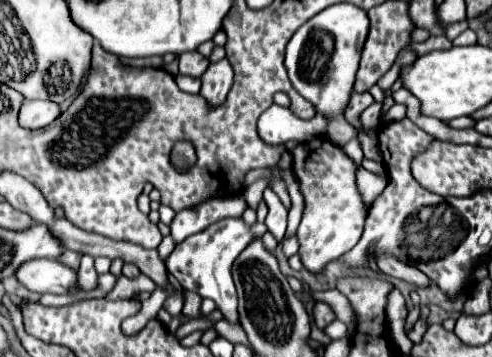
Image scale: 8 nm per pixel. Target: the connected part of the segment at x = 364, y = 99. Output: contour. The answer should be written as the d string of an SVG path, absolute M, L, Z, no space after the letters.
M353 92L353 94L351 94L351 100L349 100L347 108L345 108L345 118L347 118L355 128L361 128L361 124L357 124L357 118L359 118L359 114L361 114L367 106L371 106L371 104L373 104L373 96L371 96L369 92L363 92L363 94Z

